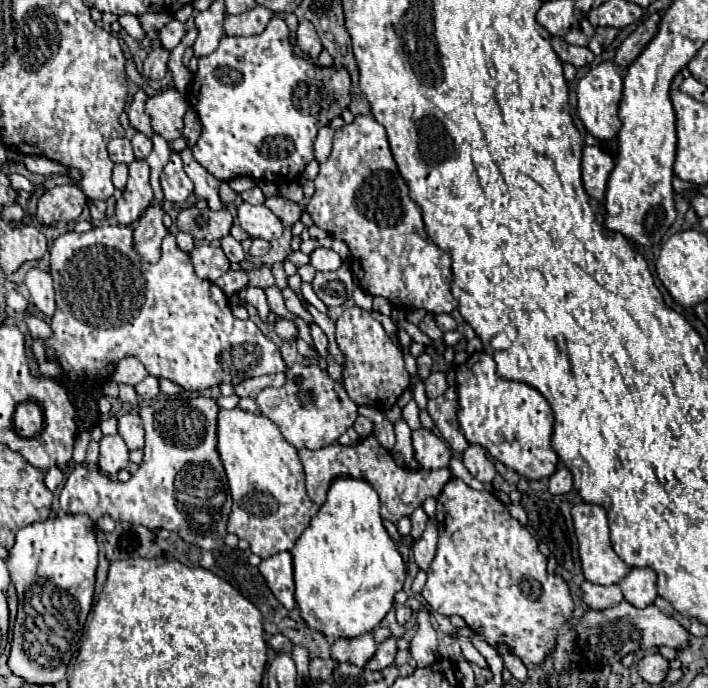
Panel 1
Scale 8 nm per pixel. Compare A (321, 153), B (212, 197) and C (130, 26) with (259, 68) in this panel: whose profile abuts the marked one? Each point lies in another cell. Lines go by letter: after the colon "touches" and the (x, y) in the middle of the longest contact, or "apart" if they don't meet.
A: touches (316, 138)
B: touches (204, 166)
C: apart

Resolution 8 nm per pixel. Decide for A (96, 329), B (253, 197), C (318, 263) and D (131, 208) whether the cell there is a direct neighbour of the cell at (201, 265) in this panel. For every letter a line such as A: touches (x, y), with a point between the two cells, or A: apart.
A: touches (196, 273)
B: apart
C: apart
D: apart

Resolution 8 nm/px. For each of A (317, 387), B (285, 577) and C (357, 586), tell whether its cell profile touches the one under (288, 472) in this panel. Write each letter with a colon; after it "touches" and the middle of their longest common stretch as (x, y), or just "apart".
A: touches (278, 429)
B: touches (275, 553)
C: touches (305, 527)

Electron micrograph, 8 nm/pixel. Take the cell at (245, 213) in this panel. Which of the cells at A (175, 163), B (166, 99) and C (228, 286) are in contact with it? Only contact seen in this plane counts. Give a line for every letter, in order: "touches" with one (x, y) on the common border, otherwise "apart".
A: apart
B: apart
C: apart

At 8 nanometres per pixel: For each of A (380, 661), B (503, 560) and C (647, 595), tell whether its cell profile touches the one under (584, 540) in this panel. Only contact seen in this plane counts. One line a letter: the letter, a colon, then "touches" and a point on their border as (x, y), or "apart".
A: apart
B: apart
C: touches (624, 576)

